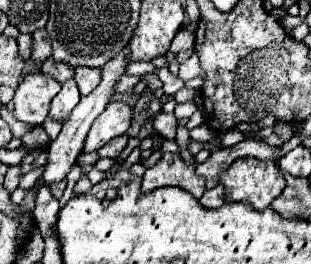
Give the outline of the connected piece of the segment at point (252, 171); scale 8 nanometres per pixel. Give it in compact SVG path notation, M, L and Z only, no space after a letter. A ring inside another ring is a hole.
M256 157L236 159L222 175L220 183L226 189L228 201L244 201L262 211L278 197L286 179L274 161L260 161Z

